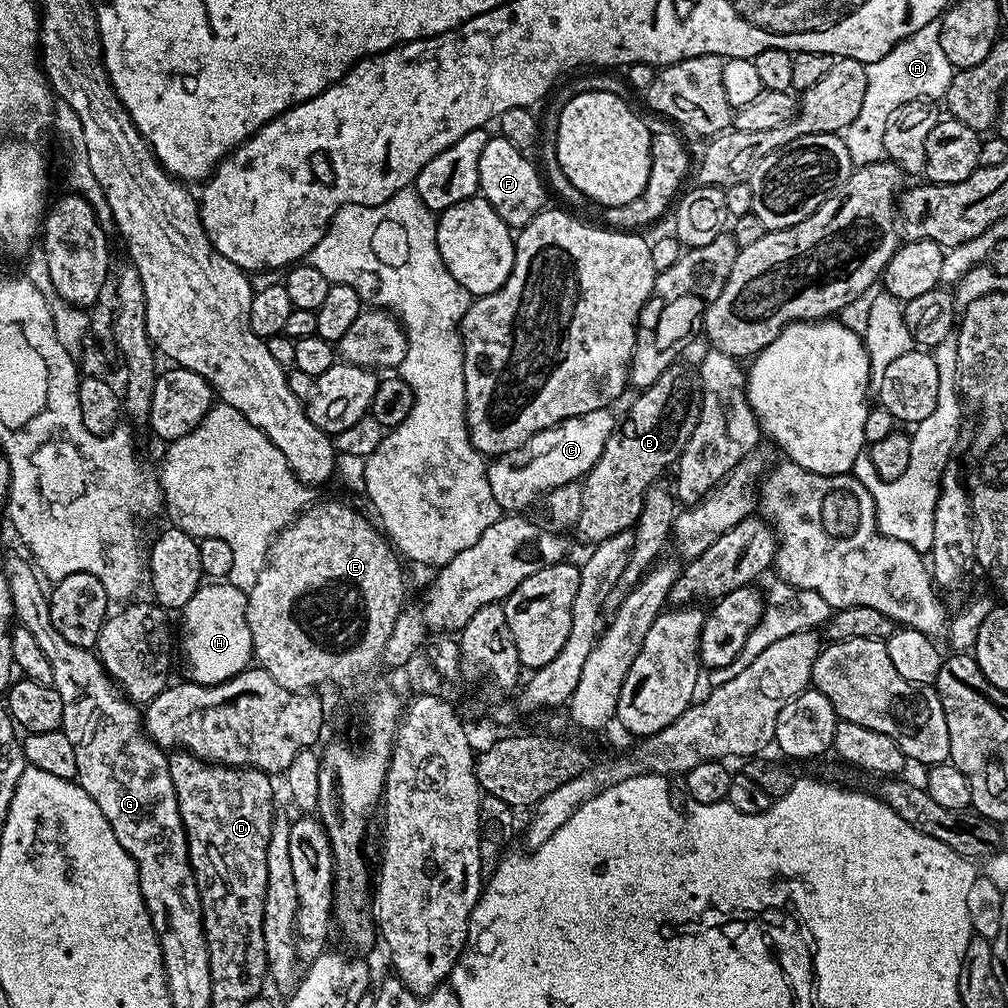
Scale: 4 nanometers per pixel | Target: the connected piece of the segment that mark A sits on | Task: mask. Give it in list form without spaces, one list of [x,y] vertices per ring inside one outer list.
[[[939,23],[922,26],[922,30],[910,34],[910,38],[898,41],[890,54],[867,65],[866,98],[862,101],[862,110],[858,110],[858,118],[854,118],[854,122],[850,122],[850,126],[846,126],[842,133],[853,165],[877,164],[885,159],[884,139],[890,114],[915,100],[943,98],[952,81],[953,71],[950,58],[946,58],[942,50]]]

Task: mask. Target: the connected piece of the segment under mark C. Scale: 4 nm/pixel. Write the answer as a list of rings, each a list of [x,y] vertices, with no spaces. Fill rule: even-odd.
[[[611,407],[590,410],[590,414],[578,414],[574,418],[566,418],[553,428],[534,434],[526,445],[528,461],[521,468],[516,468],[515,459],[500,458],[488,464],[488,481],[490,494],[494,494],[494,502],[508,514],[520,514],[527,504],[541,499],[542,494],[550,493],[556,487],[577,483],[588,475],[596,465],[606,442],[618,427],[618,416],[612,413]]]

